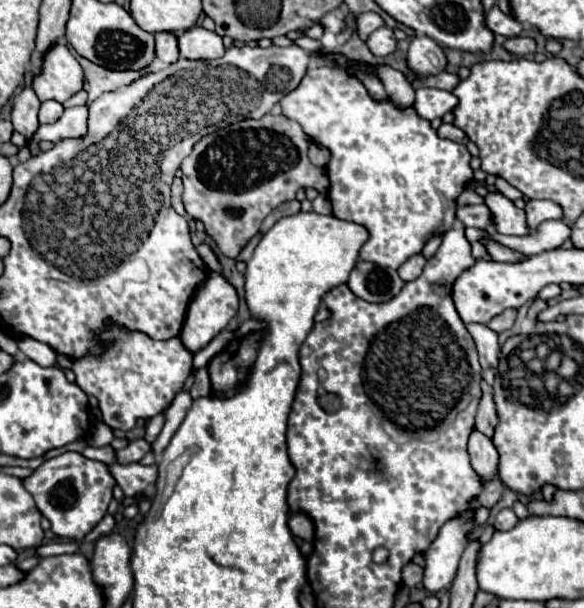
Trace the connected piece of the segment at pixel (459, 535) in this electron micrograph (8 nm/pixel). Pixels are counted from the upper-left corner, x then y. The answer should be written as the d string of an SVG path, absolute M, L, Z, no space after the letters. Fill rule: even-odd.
M462 513L456 519L448 521L430 549L424 553L426 569L424 569L424 587L428 591L440 591L444 587L450 587L454 581L460 555L466 547L466 533L472 529L474 519L472 513Z

